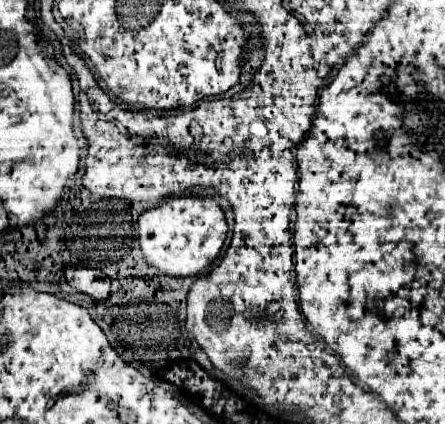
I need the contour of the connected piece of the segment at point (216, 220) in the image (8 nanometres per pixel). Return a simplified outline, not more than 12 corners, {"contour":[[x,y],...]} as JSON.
{"contour":[[174,196],[138,218],[146,260],[194,276],[228,224],[212,198]]}

